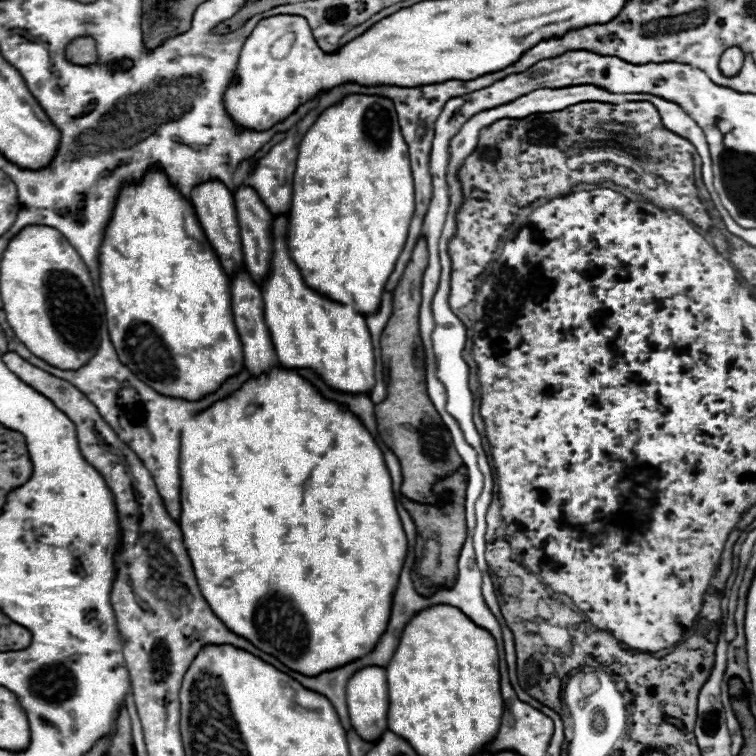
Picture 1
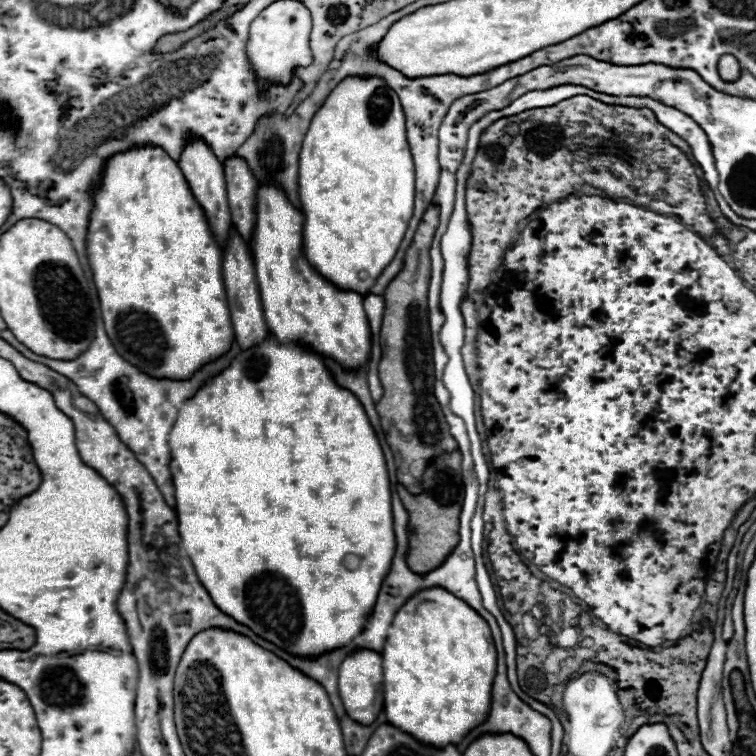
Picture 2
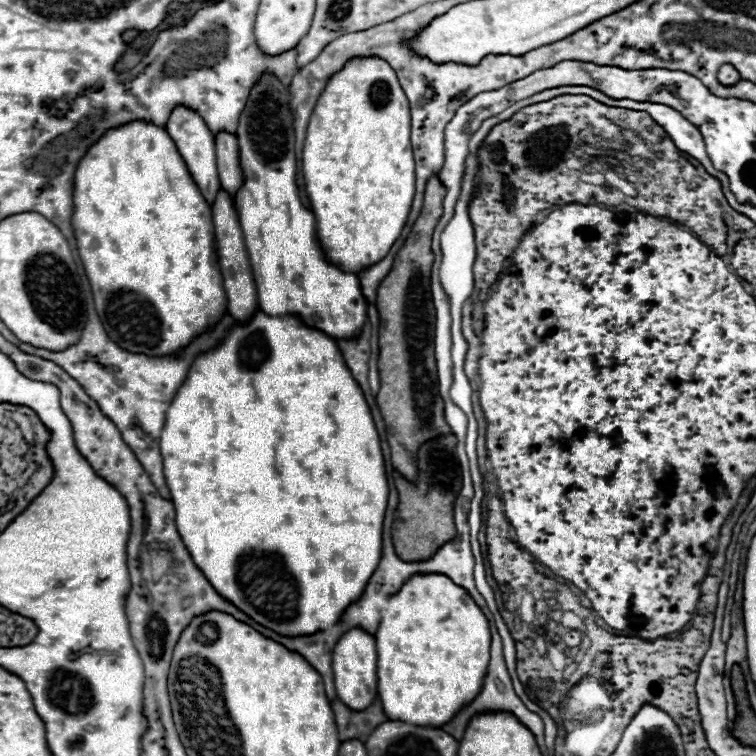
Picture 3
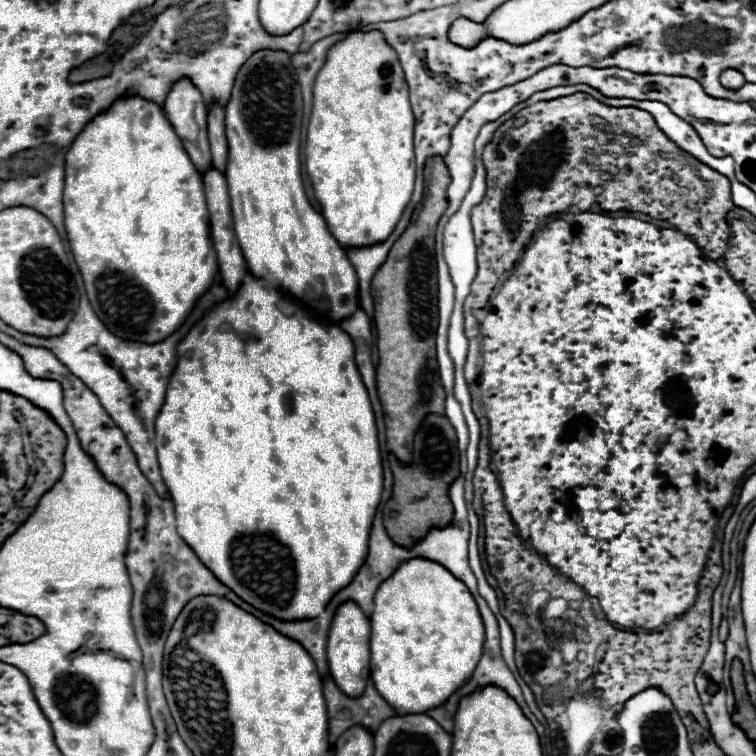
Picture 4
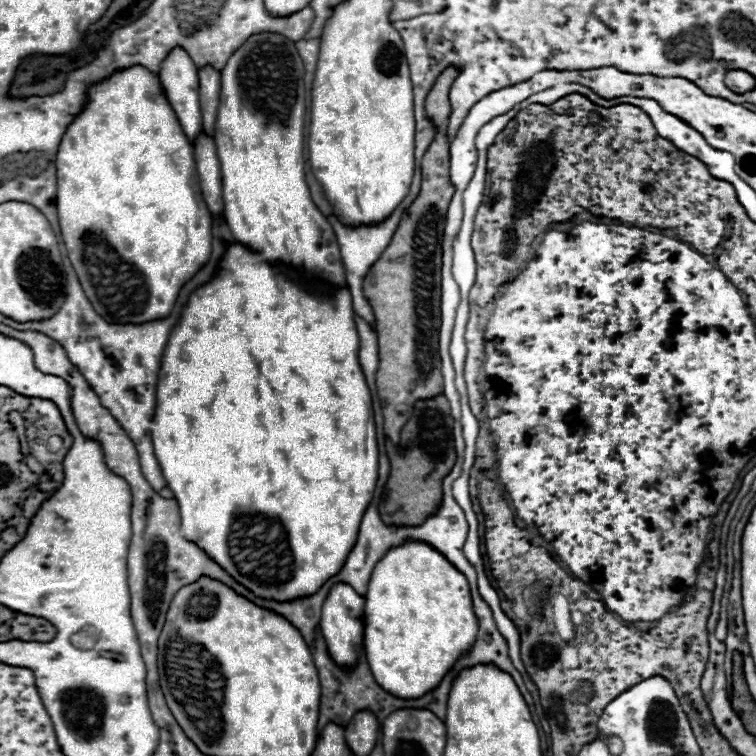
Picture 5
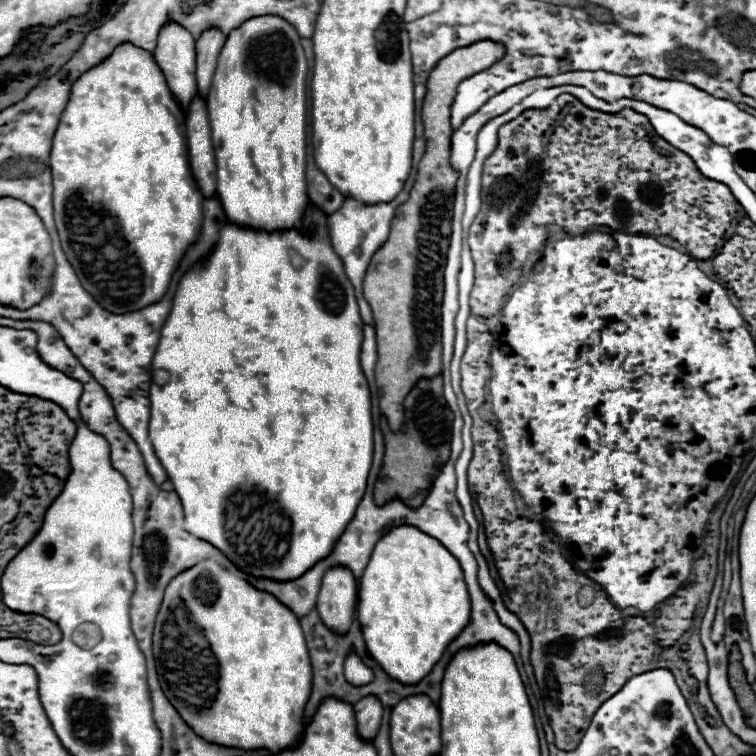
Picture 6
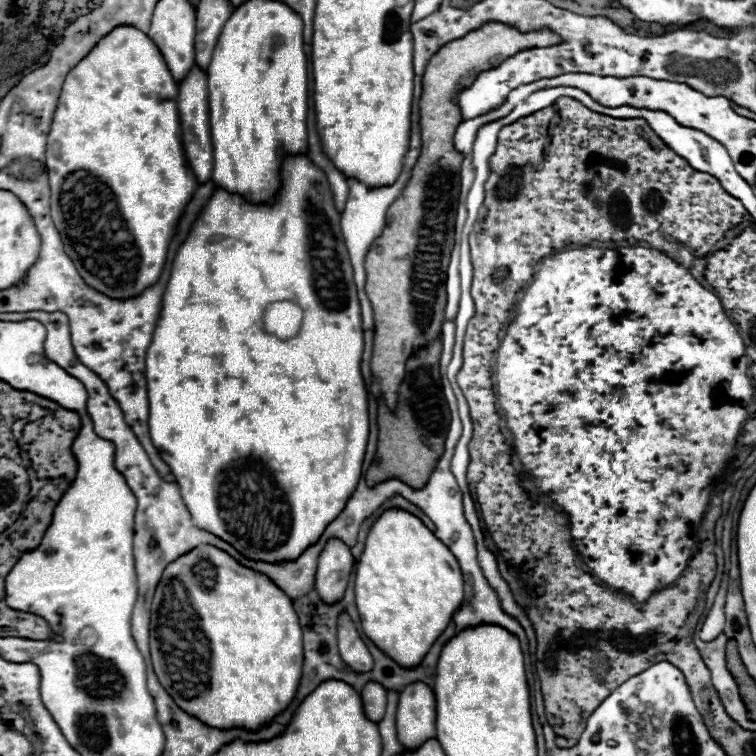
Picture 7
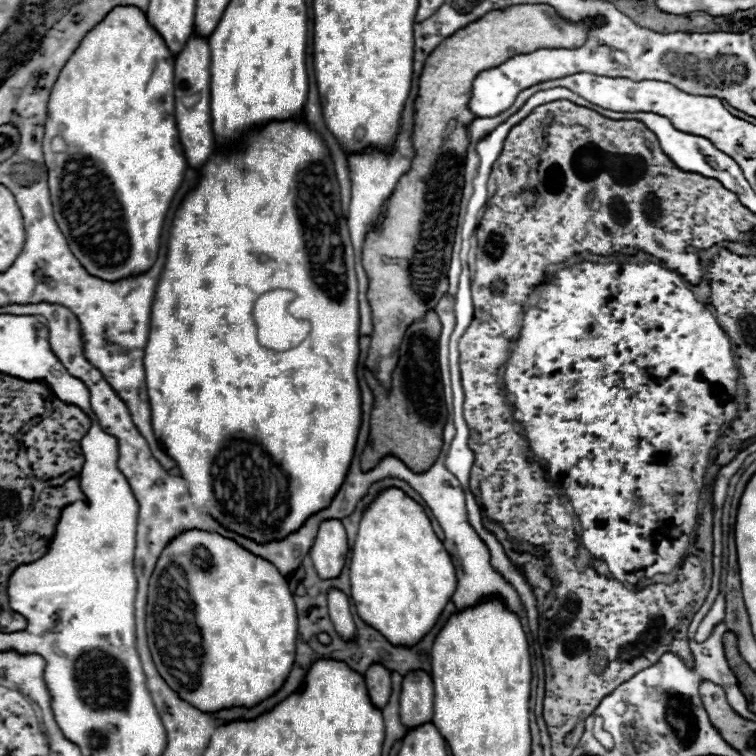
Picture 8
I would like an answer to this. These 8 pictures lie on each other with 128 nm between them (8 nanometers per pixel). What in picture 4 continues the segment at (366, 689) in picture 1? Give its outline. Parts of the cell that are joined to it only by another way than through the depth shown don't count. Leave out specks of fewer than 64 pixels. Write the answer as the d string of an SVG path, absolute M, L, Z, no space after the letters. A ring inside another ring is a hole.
M348 600L336 608L328 630L326 656L330 674L338 688L348 696L360 696L370 676L370 620L354 600Z

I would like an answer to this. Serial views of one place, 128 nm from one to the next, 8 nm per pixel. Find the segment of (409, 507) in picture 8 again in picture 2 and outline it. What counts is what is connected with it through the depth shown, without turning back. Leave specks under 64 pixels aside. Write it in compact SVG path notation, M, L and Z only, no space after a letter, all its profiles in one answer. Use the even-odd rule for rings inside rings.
M442 586L424 588L410 596L394 614L382 650L382 670L384 712L389 724L408 730L408 734L419 742L436 742L436 746L444 746L444 742L458 744L472 728L484 722L490 710L490 692L496 676L496 648L488 622Z

